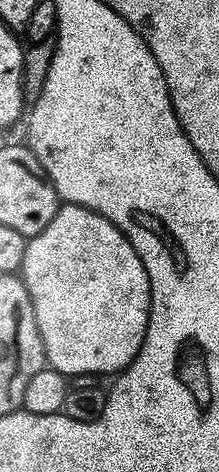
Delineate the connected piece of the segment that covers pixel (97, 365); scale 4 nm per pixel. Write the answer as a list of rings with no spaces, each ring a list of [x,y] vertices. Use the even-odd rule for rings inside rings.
[[[64,204],[56,211],[50,226],[27,241],[22,279],[42,334],[45,361],[65,376],[92,378],[95,372],[119,374],[140,353],[150,306],[148,275],[134,246],[106,218],[88,208]]]

